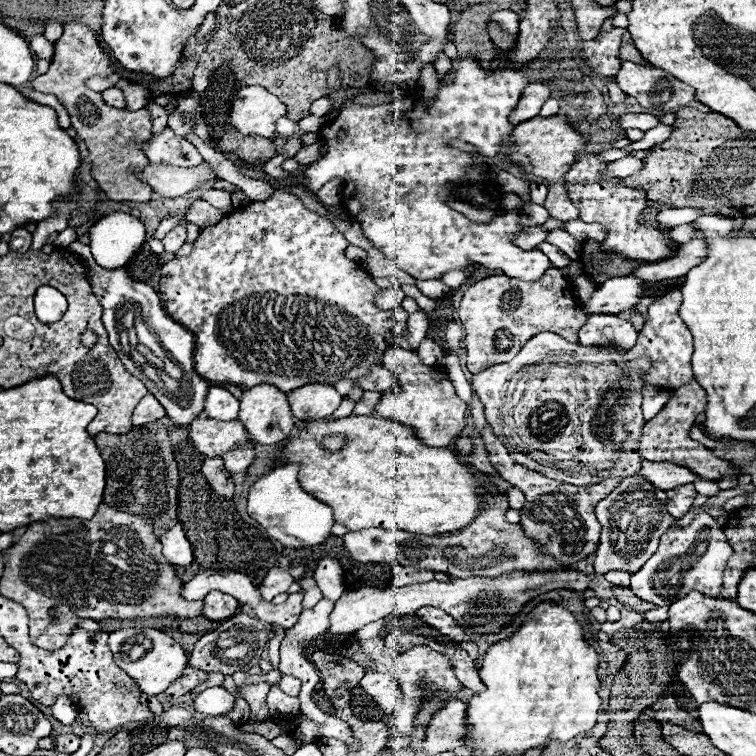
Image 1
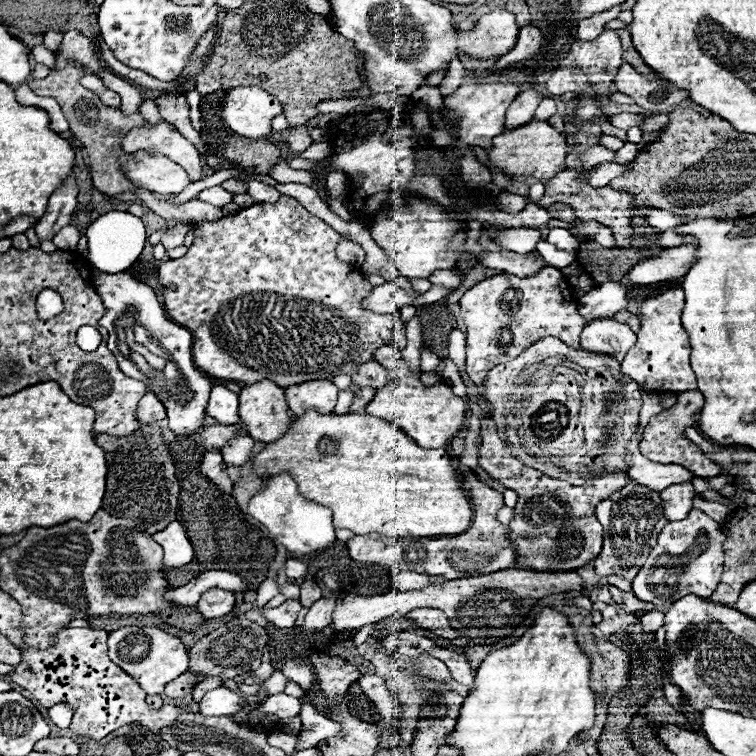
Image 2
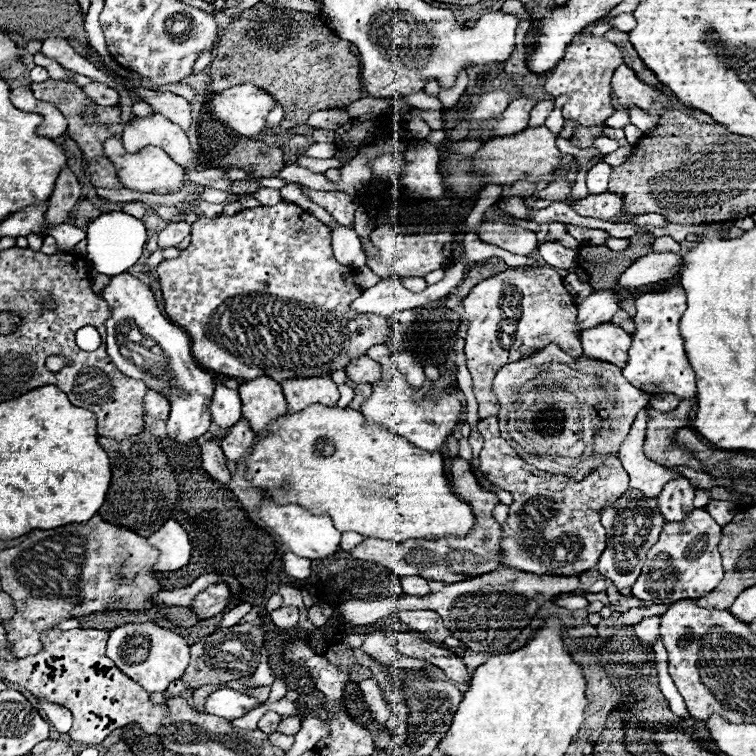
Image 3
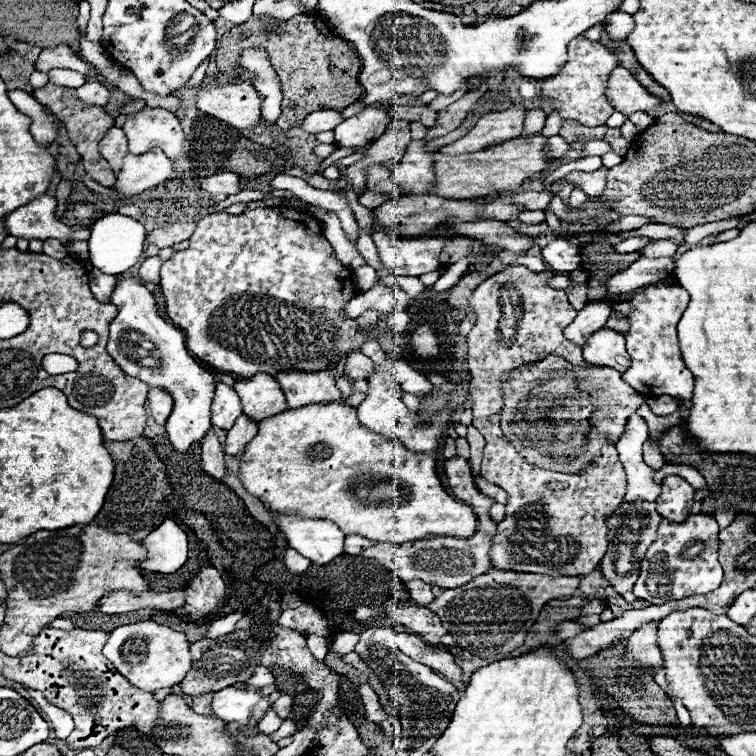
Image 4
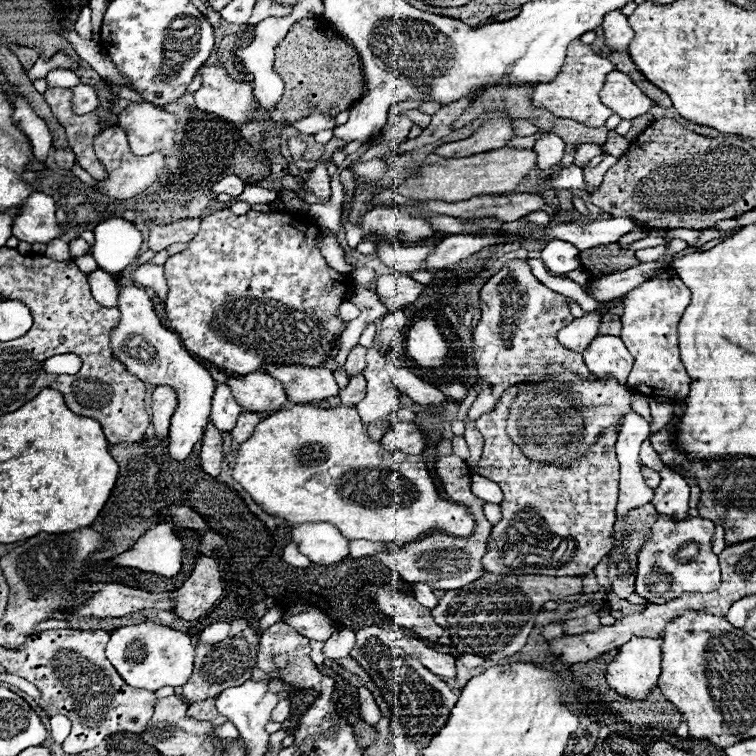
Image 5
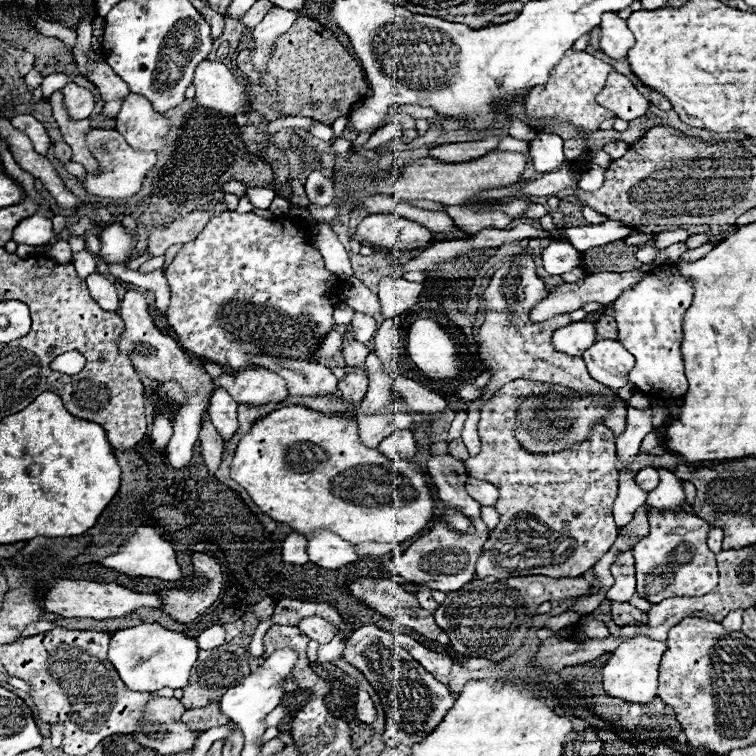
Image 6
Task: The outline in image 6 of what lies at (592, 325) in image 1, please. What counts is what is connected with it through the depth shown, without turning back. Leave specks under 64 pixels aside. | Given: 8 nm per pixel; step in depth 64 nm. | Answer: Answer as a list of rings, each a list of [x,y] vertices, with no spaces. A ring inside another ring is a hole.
[[[600,340],[588,348],[582,358],[590,376],[612,390],[618,390],[628,382],[628,372],[634,366],[632,354],[628,354],[618,340]]]

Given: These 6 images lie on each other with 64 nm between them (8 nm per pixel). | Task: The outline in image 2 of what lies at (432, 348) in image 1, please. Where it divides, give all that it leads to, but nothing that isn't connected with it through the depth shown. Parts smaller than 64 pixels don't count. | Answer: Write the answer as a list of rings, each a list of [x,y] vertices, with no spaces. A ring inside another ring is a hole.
[[[424,347],[420,354],[420,368],[424,372],[434,372],[440,364],[440,358],[434,354],[429,348]]]

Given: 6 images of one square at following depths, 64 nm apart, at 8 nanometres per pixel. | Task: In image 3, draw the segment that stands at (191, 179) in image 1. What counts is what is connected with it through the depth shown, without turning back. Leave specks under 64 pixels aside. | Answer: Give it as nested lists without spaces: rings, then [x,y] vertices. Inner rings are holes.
[[[112,136],[104,142],[104,154],[110,158],[110,162],[116,168],[120,168],[120,182],[128,190],[156,192],[156,190],[176,190],[176,188],[182,186],[184,168],[178,166],[176,162],[172,162],[172,158],[168,158],[168,154],[164,150],[160,150],[158,146],[148,146],[144,150],[136,152],[136,154],[128,154],[124,150],[122,136]]]

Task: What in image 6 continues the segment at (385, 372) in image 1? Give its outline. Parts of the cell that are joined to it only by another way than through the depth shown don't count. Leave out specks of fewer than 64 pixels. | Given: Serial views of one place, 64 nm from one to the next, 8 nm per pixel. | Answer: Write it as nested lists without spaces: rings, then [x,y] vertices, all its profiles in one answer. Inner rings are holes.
[[[352,338],[352,340],[342,342],[342,354],[346,358],[346,366],[362,366],[366,356],[370,354],[370,350]]]

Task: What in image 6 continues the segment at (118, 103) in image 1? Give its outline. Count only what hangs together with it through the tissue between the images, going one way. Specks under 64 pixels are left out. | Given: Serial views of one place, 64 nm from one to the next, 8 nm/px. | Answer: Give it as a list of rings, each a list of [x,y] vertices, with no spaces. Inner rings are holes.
[[[70,82],[62,88],[62,96],[64,96],[64,108],[66,108],[68,116],[74,120],[84,120],[94,110],[92,94],[74,82]]]

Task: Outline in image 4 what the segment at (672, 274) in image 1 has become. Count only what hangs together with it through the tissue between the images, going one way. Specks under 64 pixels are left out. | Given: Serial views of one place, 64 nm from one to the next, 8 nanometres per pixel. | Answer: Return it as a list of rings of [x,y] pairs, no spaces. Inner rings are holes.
[[[640,258],[628,270],[606,280],[606,294],[628,294],[646,282],[658,282],[670,276],[674,258]]]

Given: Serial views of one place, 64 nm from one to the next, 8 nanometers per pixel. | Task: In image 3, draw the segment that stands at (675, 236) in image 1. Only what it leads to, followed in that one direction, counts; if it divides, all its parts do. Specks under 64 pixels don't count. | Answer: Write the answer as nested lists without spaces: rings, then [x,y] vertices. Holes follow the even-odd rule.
[[[670,236],[656,238],[652,244],[652,252],[680,252],[680,248],[682,248],[682,244],[672,240]]]

